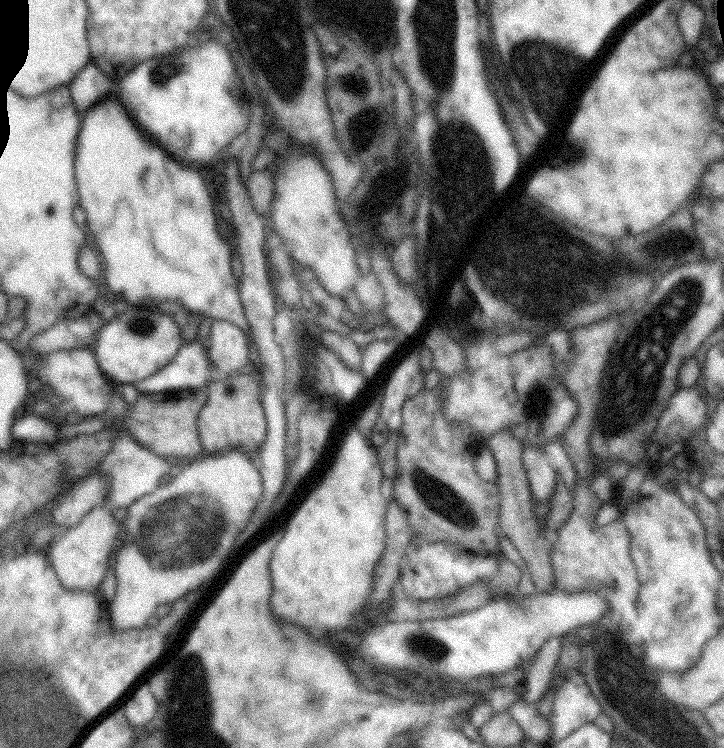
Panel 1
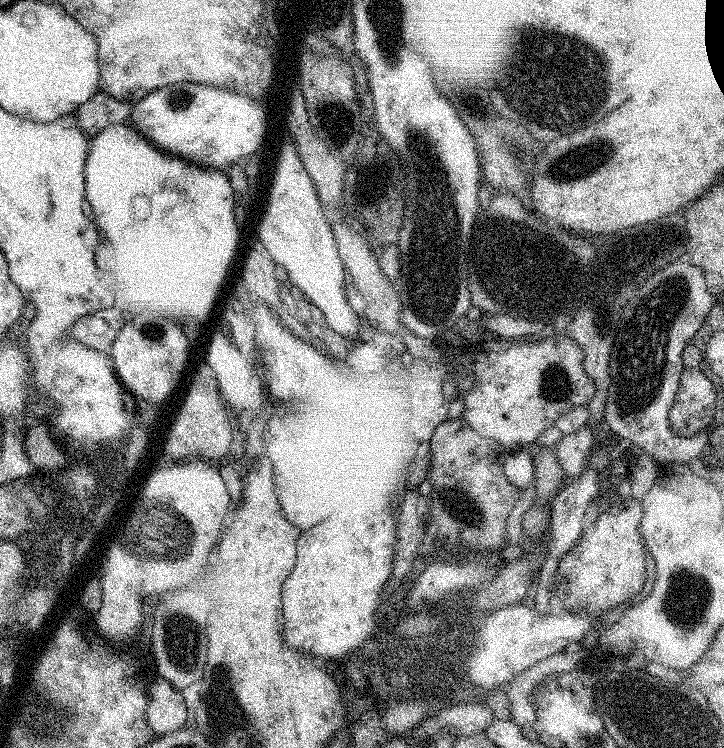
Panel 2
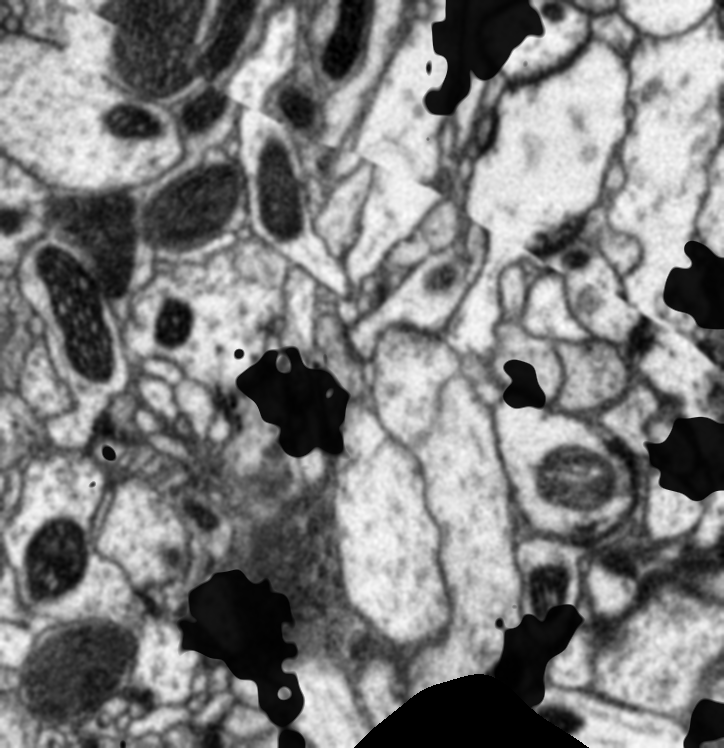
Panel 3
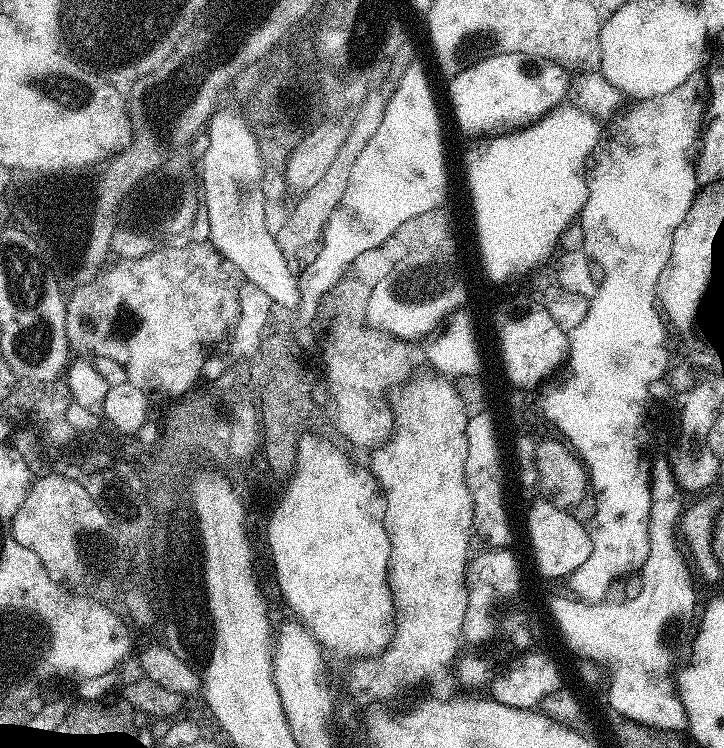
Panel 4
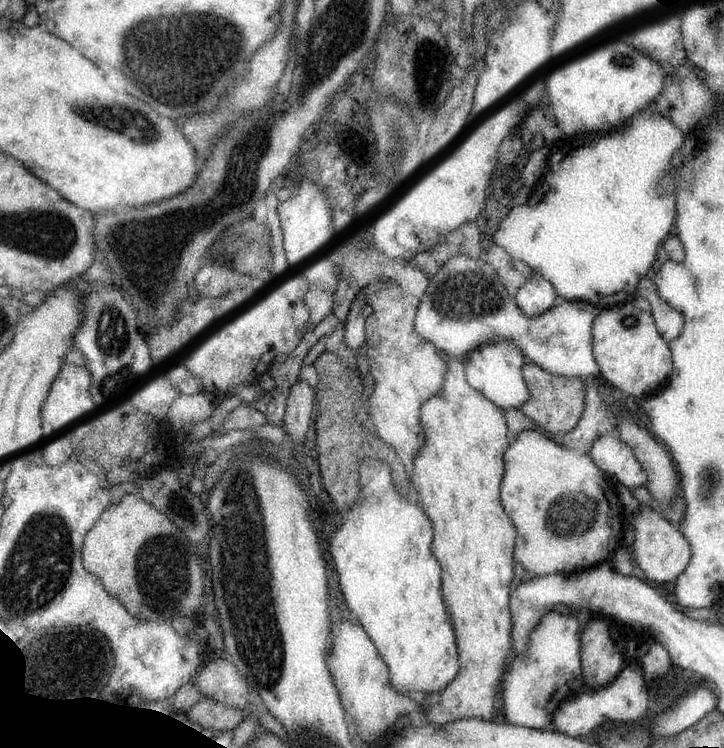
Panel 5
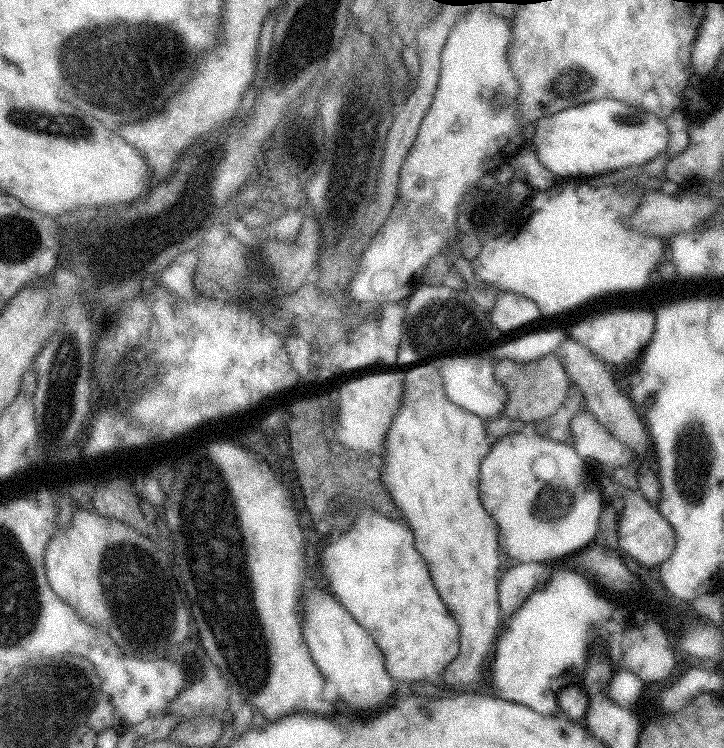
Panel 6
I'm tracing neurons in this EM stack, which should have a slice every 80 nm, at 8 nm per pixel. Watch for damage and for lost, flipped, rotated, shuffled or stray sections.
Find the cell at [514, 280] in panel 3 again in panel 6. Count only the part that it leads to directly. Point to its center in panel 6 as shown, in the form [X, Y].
[516, 316]

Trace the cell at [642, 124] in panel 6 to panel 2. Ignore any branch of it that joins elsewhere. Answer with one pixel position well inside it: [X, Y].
[212, 126]

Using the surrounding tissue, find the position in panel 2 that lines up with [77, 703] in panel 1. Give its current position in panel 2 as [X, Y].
[79, 691]

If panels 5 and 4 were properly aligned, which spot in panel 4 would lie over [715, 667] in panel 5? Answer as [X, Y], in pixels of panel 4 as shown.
[608, 654]

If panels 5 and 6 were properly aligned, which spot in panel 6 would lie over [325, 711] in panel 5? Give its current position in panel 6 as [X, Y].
[319, 709]

